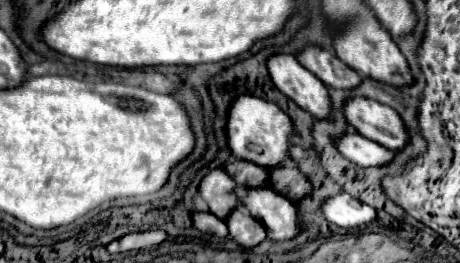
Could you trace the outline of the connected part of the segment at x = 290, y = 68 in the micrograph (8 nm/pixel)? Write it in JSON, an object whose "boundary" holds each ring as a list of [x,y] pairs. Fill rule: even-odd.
{"boundary":[[[272,56],[268,60],[268,74],[272,84],[314,120],[330,120],[328,88],[302,68],[294,56]]]}

